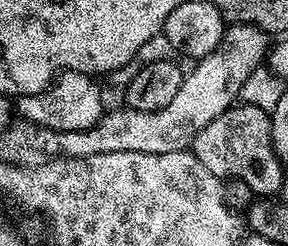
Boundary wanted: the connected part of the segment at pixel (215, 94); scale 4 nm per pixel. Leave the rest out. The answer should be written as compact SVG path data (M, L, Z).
M229 24L219 45L210 55L199 58L185 74L175 97L158 111L138 111L121 107L105 112L94 127L86 131L54 132L40 129L35 145L48 157L89 157L115 151L139 151L143 154L168 154L188 149L198 131L225 113L238 100L242 85L263 66L270 51L269 34L252 24Z

